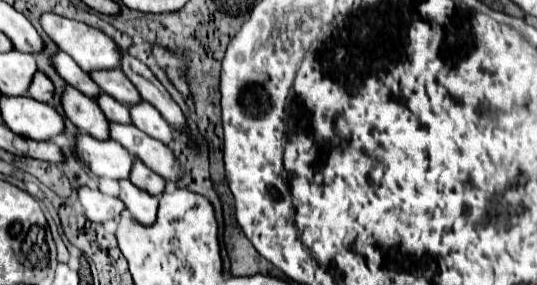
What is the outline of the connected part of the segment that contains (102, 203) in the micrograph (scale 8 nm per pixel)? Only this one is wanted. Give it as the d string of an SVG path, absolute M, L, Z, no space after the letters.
M81 186L77 190L79 194L79 202L85 210L85 216L91 222L103 222L103 220L113 220L121 214L121 210L125 208L123 202L119 198L101 194L99 190L91 190L89 186Z

